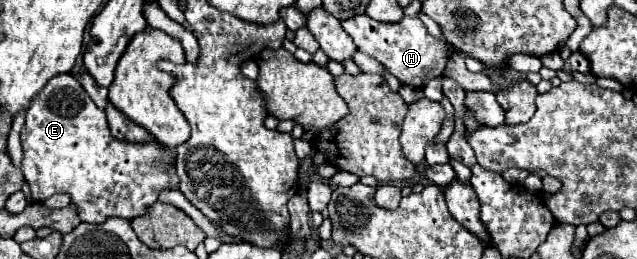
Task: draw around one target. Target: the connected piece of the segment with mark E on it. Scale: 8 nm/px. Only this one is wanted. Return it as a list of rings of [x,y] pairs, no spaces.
[[[56,75],[44,85],[44,91],[32,99],[32,107],[28,107],[24,129],[20,131],[22,145],[22,173],[26,183],[30,185],[32,199],[36,203],[46,201],[54,193],[70,193],[72,205],[76,205],[80,221],[100,225],[108,217],[136,219],[148,213],[148,209],[158,201],[160,191],[178,189],[176,175],[176,153],[174,149],[160,147],[156,143],[124,143],[112,137],[106,113],[88,99],[84,87],[80,87],[74,75]]]

